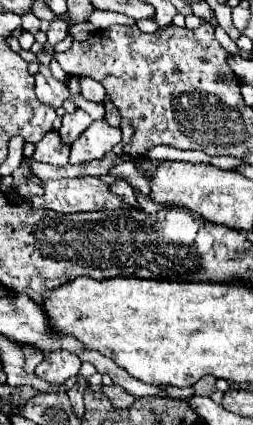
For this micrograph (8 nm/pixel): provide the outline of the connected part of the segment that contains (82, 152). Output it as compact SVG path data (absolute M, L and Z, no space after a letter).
M105 119L93 121L71 145L71 163L87 163L103 157L121 141L121 129L111 127Z

